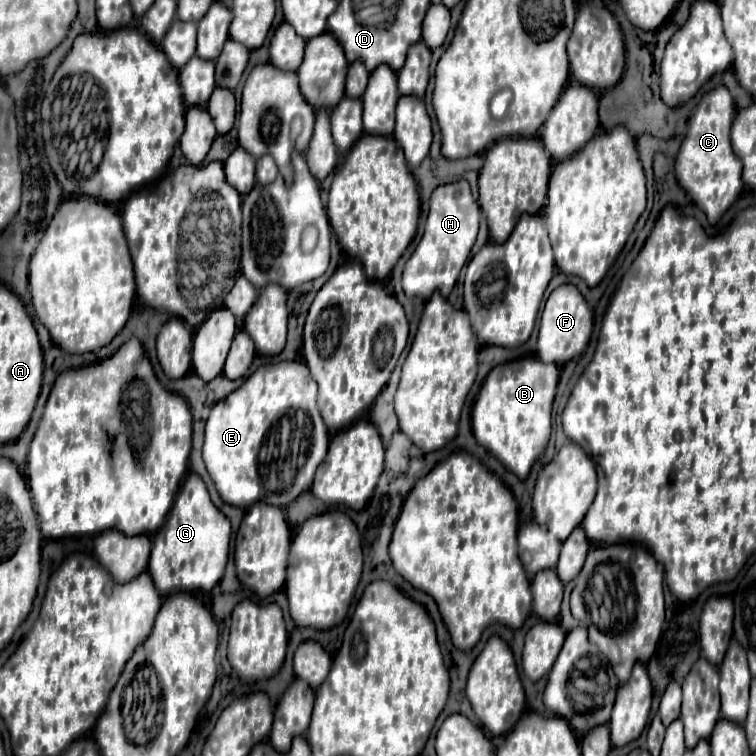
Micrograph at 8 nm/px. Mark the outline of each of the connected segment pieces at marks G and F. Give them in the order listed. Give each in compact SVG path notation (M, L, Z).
M190 473L180 487L178 499L166 523L154 535L148 571L160 595L170 591L210 591L224 575L230 547L230 521L214 507L204 481Z
M562 285L546 301L542 321L540 321L540 333L538 333L538 359L542 363L558 363L564 365L570 359L578 357L590 341L593 327L592 309L584 301L584 297L578 293L574 285Z

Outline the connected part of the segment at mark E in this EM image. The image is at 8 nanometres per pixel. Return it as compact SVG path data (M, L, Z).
M282 361L256 369L228 399L212 407L206 423L204 463L216 485L220 499L232 507L246 509L252 503L264 501L276 507L290 505L302 491L312 485L316 467L328 451L328 429L316 407L316 381L300 361Z

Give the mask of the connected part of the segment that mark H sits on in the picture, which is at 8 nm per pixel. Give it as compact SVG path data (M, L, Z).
M468 181L450 183L434 191L434 199L430 199L430 213L424 237L404 267L402 289L406 297L430 299L434 291L440 291L444 297L450 295L476 243L478 223L480 223L480 207L472 197Z

